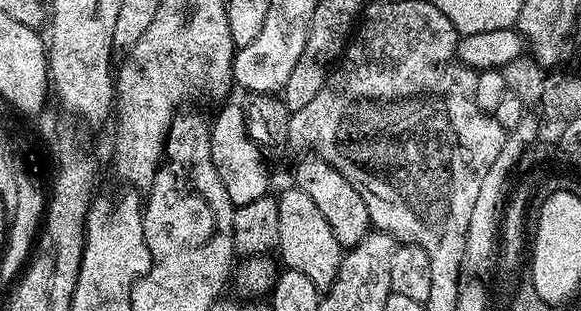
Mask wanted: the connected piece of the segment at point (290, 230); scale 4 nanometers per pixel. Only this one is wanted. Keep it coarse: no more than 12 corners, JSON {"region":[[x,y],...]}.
{"region":[[277,195],[277,257],[325,292],[344,248],[312,196]]}

